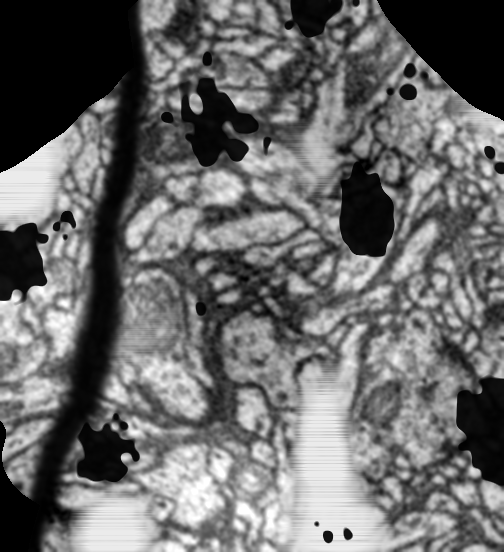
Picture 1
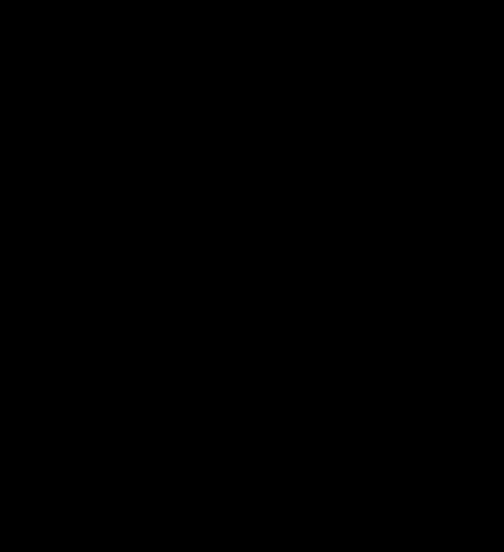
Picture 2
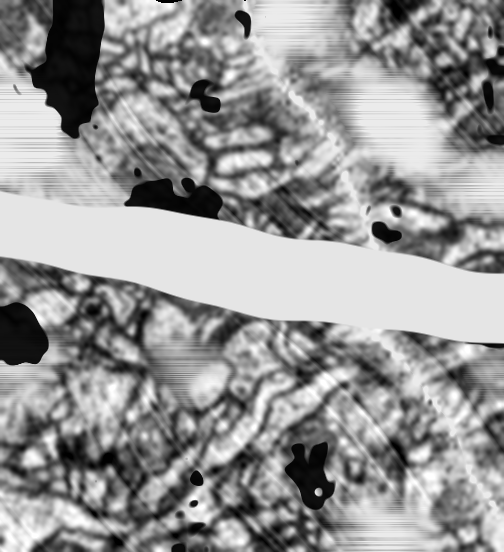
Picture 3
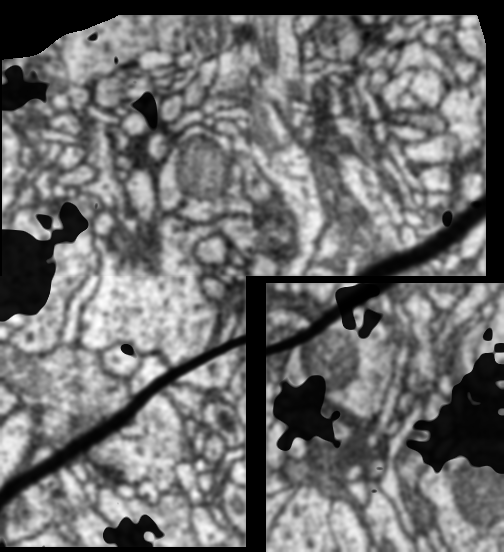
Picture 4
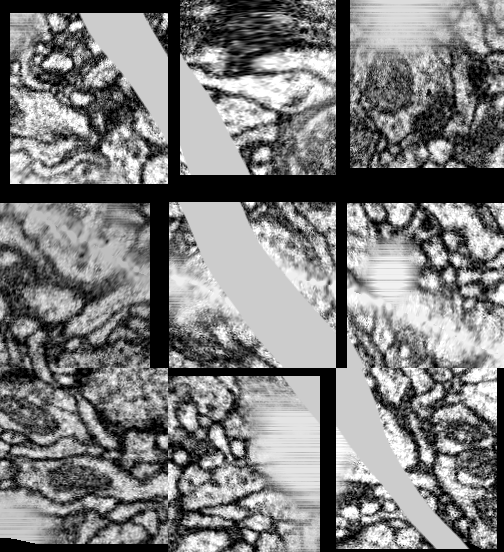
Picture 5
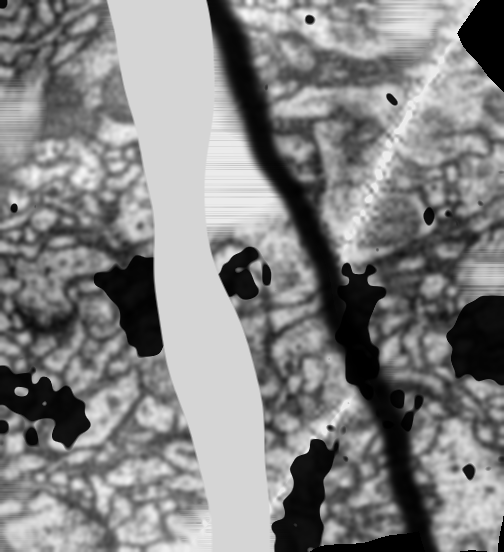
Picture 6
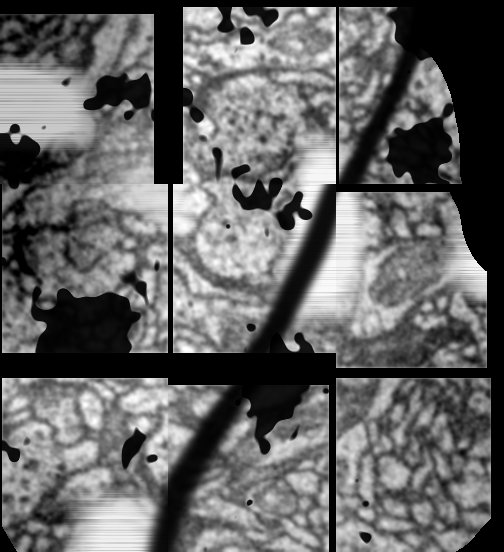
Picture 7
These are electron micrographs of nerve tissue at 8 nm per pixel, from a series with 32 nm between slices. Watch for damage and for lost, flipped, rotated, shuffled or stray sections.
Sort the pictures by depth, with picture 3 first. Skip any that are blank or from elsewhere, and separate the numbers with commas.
3, 1, 5, 6, 4, 7

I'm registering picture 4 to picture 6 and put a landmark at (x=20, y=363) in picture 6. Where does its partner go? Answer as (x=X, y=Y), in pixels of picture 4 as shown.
(x=56, y=480)

